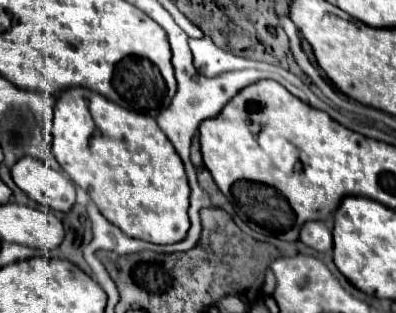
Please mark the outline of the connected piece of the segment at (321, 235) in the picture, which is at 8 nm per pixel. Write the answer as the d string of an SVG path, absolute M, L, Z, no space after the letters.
M305 222L299 240L317 252L327 252L333 246L331 230L327 228L325 222Z

